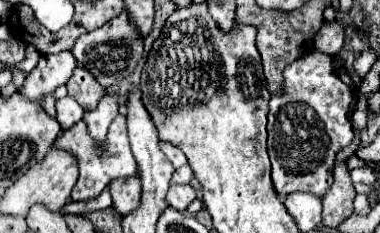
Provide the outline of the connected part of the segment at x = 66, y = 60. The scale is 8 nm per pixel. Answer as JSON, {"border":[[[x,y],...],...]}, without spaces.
{"border":[[[71,50],[45,54],[39,58],[37,68],[27,76],[21,92],[31,100],[39,100],[43,94],[55,92],[55,88],[65,84],[71,78],[75,66],[77,60],[73,58]]]}

